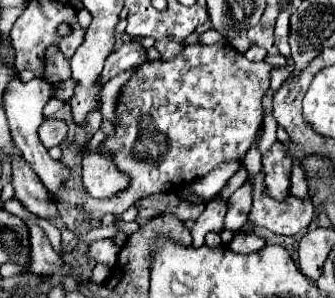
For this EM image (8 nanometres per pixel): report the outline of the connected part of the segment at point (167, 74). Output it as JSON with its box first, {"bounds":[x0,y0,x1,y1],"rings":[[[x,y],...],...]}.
{"bounds":[85,41,273,223],"rings":[[[219,41],[215,45],[189,45],[172,61],[147,60],[140,65],[135,77],[125,83],[123,97],[117,103],[115,113],[119,123],[115,125],[115,135],[109,135],[103,143],[103,147],[107,147],[115,155],[117,167],[131,175],[131,187],[105,201],[91,199],[85,193],[87,215],[93,219],[105,219],[107,215],[113,215],[113,223],[117,223],[121,221],[121,213],[139,199],[155,193],[175,191],[181,185],[185,187],[205,177],[225,161],[243,159],[255,139],[255,133],[261,129],[261,97],[269,89],[271,69],[273,65],[265,61],[247,61],[225,41]]]}

